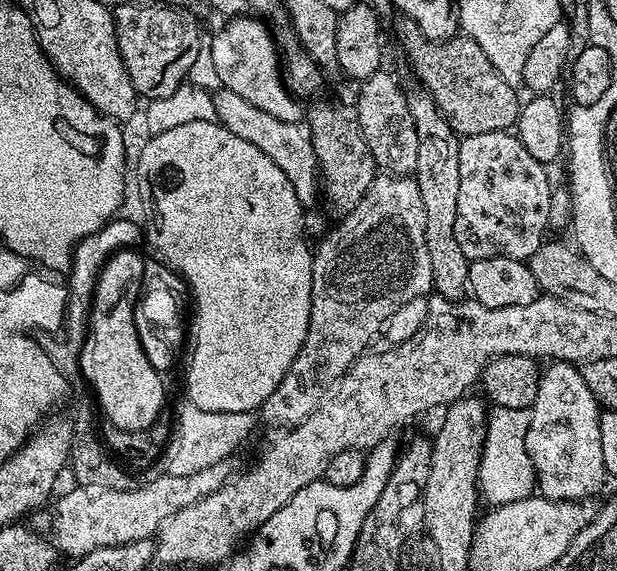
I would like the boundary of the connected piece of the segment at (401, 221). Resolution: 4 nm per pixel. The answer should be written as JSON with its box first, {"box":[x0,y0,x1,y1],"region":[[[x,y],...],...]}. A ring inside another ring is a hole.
{"box":[258,173,432,428],"region":[[[377,173],[366,196],[337,222],[340,223],[321,240],[312,255],[312,303],[306,340],[282,384],[266,396],[258,411],[259,417],[263,421],[265,418],[272,428],[297,426],[310,417],[325,397],[324,386],[339,383],[356,359],[371,347],[368,345],[372,337],[383,328],[384,322],[390,321],[407,302],[423,299],[432,290],[430,252],[426,252],[426,204],[422,204],[422,192],[418,192],[415,177]]]}

